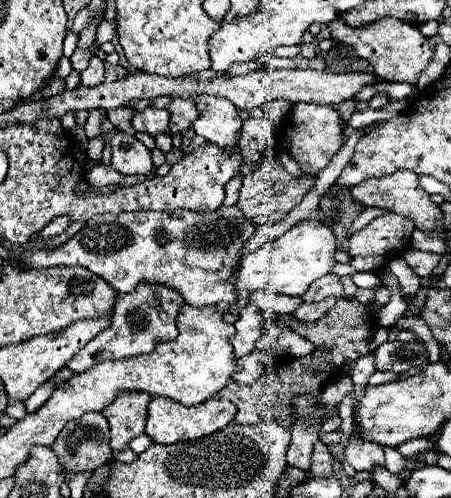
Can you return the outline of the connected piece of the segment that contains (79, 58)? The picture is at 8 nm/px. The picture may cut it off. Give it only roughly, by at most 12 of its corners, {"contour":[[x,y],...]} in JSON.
{"contour":[[99,44],[89,50],[75,50],[71,60],[73,70],[85,70]]}

